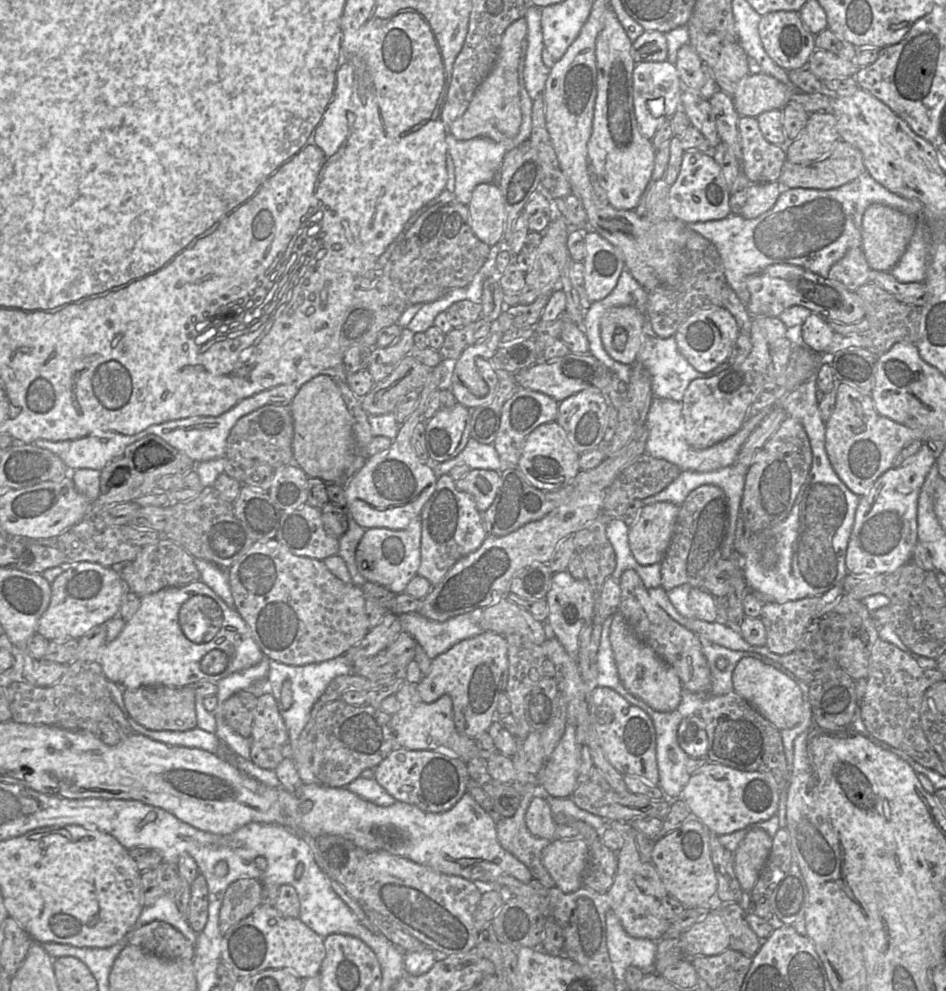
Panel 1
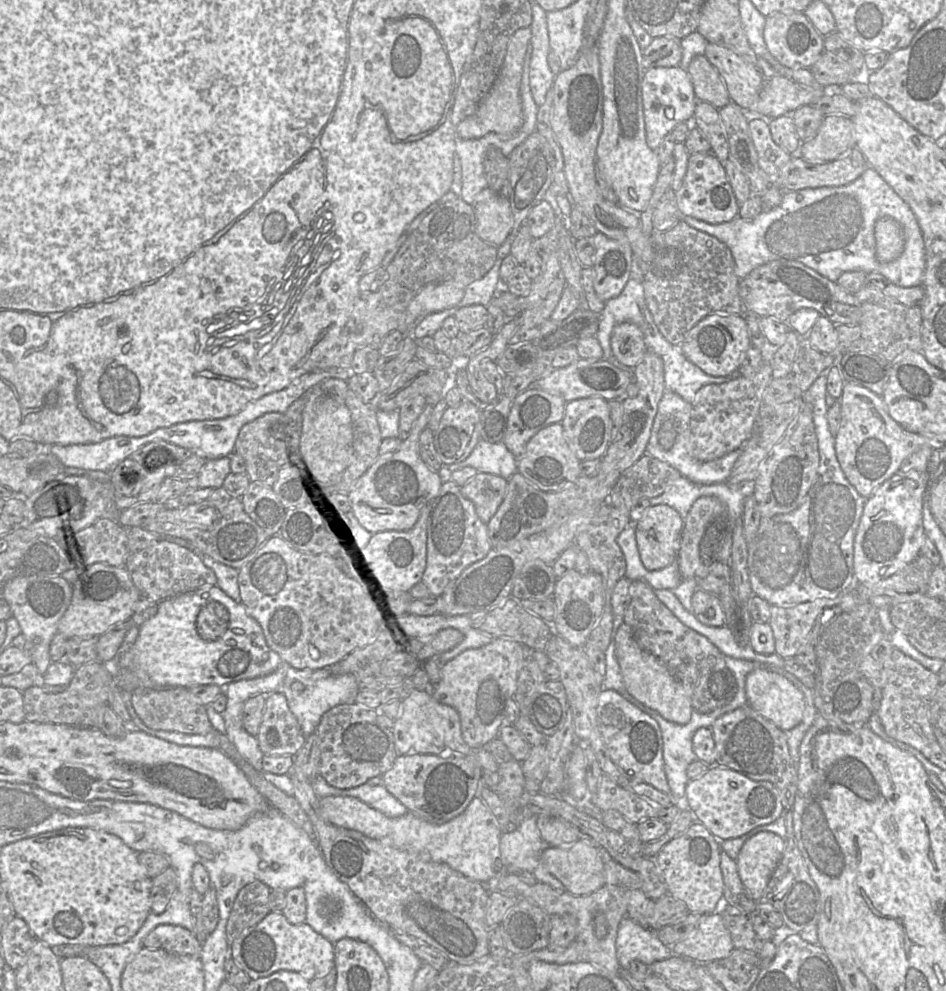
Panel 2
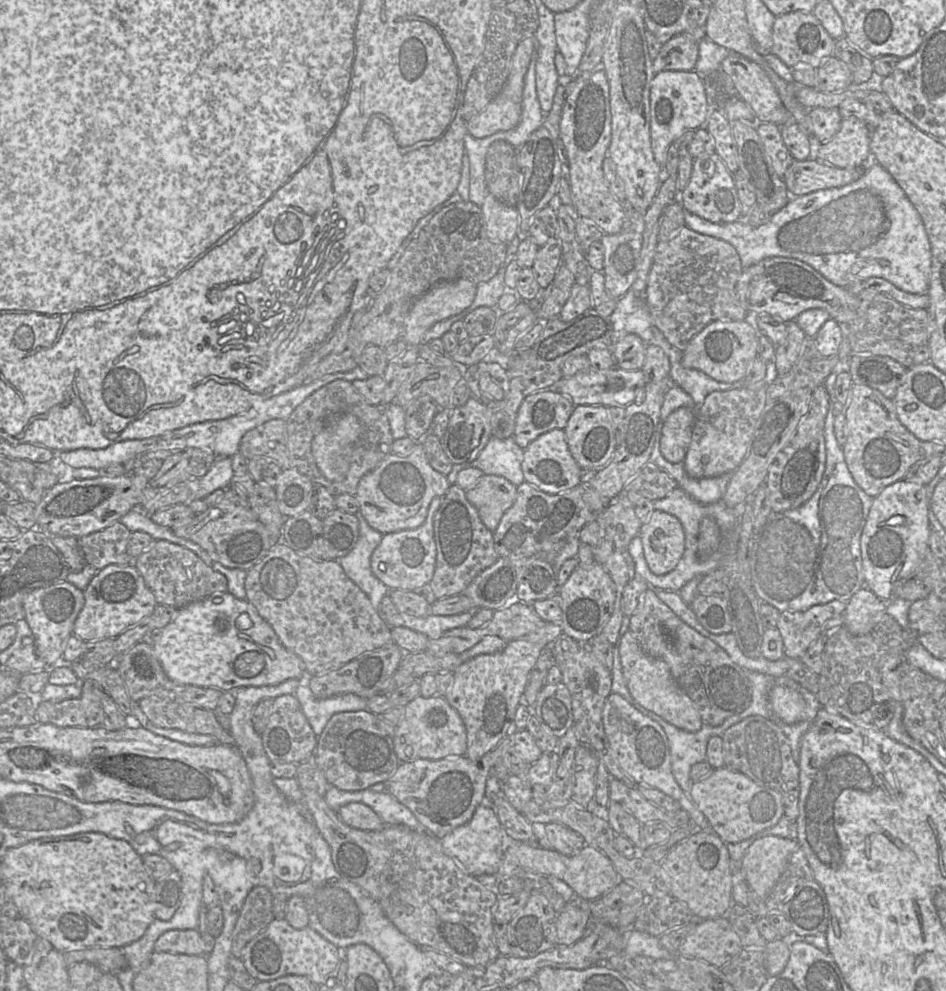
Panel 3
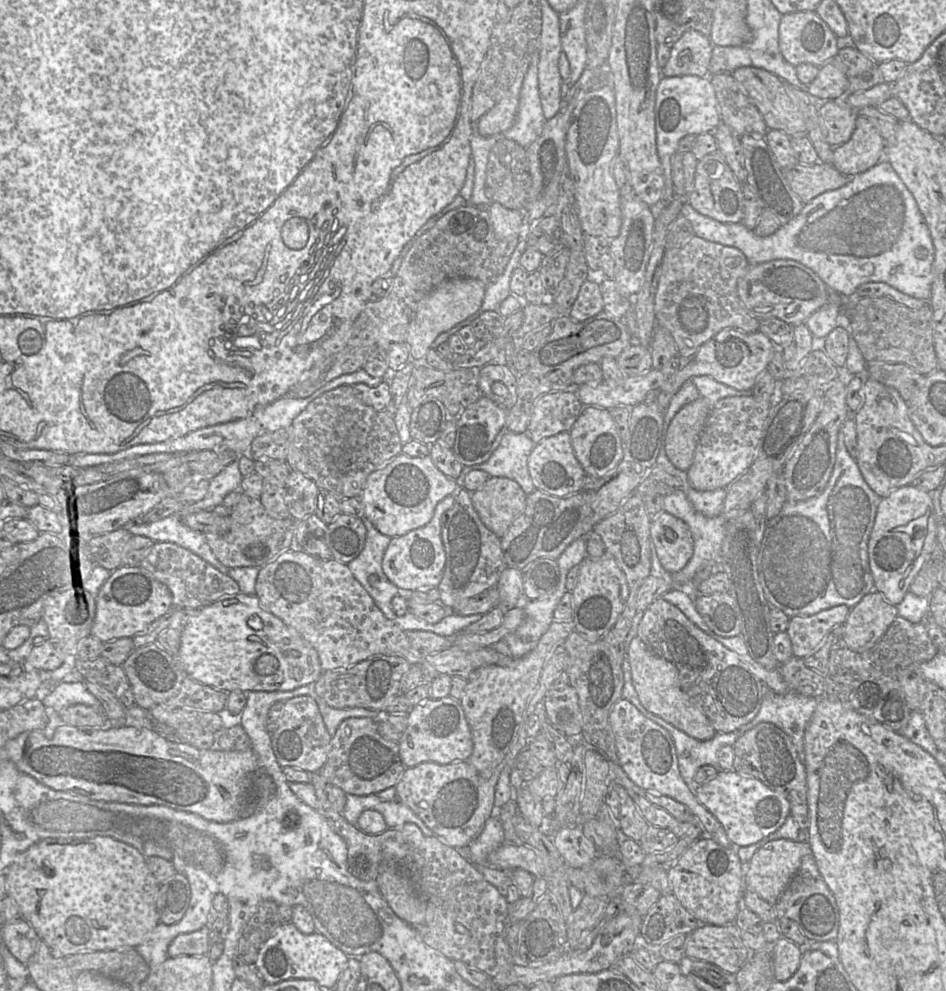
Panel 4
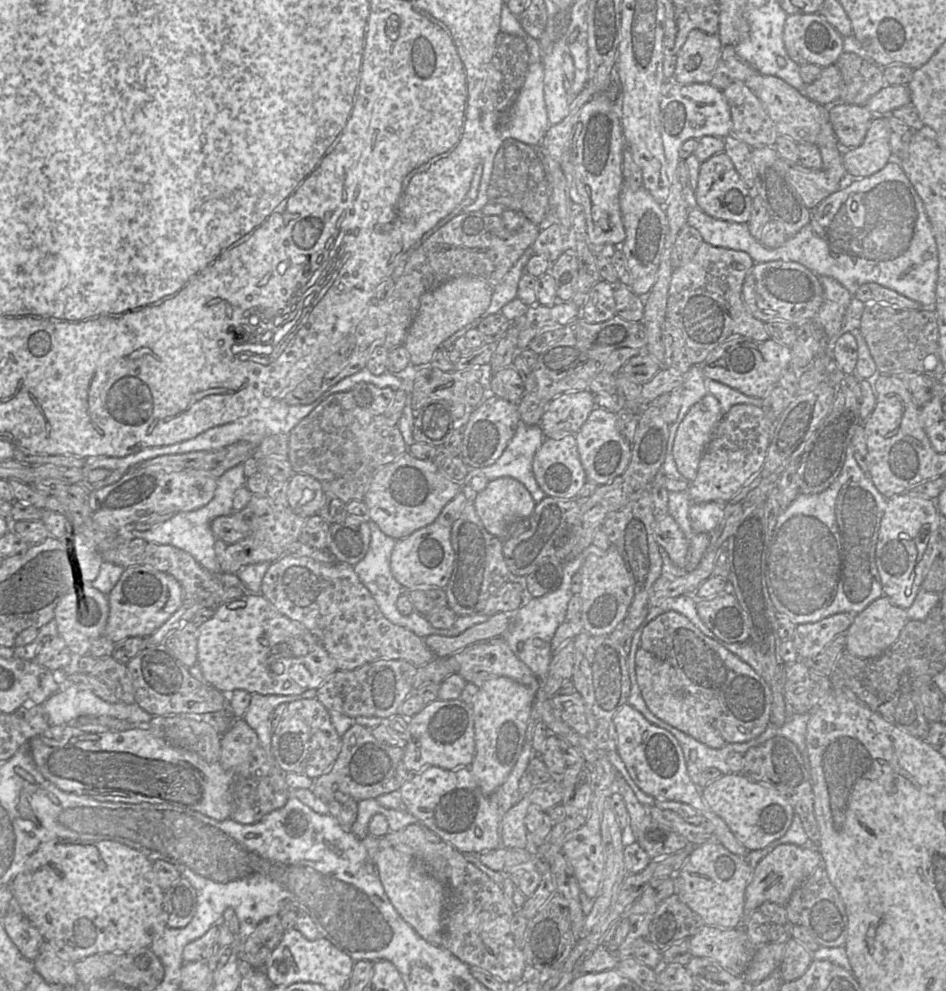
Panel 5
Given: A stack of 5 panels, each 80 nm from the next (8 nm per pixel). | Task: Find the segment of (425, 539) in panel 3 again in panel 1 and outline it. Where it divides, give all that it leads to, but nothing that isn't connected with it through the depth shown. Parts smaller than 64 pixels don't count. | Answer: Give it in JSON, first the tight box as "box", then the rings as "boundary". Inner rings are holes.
{"box":[355,515,421,594],"boundary":[[[420,515],[404,529],[385,527],[366,529],[355,551],[359,573],[368,582],[379,584],[394,594],[405,593],[409,581],[418,574],[421,563],[421,534]]]}

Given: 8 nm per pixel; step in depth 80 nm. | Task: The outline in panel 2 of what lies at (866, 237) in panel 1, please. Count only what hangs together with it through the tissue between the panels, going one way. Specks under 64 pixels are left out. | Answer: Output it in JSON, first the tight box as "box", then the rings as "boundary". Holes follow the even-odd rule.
{"box":[874,217,904,263],"boundary":[[[882,217],[874,227],[875,252],[878,261],[887,263],[898,258],[904,249],[902,226],[890,217]]]}

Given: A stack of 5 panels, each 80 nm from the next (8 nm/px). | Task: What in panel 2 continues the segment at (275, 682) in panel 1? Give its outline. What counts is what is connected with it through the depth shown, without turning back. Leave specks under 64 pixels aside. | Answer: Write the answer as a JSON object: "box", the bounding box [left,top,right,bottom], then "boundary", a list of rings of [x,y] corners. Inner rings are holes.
{"box":[279,667,358,737],"boundary":[[[289,667],[279,688],[279,693],[286,696],[288,706],[306,737],[315,733],[324,713],[341,704],[353,704],[358,692],[358,683],[352,674],[330,676],[326,668],[297,670]]]}

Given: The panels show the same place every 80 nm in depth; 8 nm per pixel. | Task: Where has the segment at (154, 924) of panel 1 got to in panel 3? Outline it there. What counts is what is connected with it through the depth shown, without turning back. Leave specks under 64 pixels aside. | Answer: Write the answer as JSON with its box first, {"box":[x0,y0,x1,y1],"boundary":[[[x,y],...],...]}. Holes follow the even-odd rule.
{"box":[155,930,205,955],"boundary":[[[168,930],[155,942],[155,952],[204,955],[205,943],[198,930]]]}

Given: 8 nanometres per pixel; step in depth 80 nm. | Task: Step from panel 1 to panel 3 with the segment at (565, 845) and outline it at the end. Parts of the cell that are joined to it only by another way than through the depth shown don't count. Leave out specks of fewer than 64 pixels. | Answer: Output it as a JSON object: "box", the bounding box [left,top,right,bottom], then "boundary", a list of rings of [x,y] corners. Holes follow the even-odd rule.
{"box":[503,841,623,900],"boundary":[[[506,841],[503,853],[506,860],[520,865],[526,874],[533,876],[554,876],[567,883],[578,897],[595,900],[623,881],[612,862],[599,850],[585,845],[575,855],[564,855],[552,848],[542,848],[537,844]]]}

